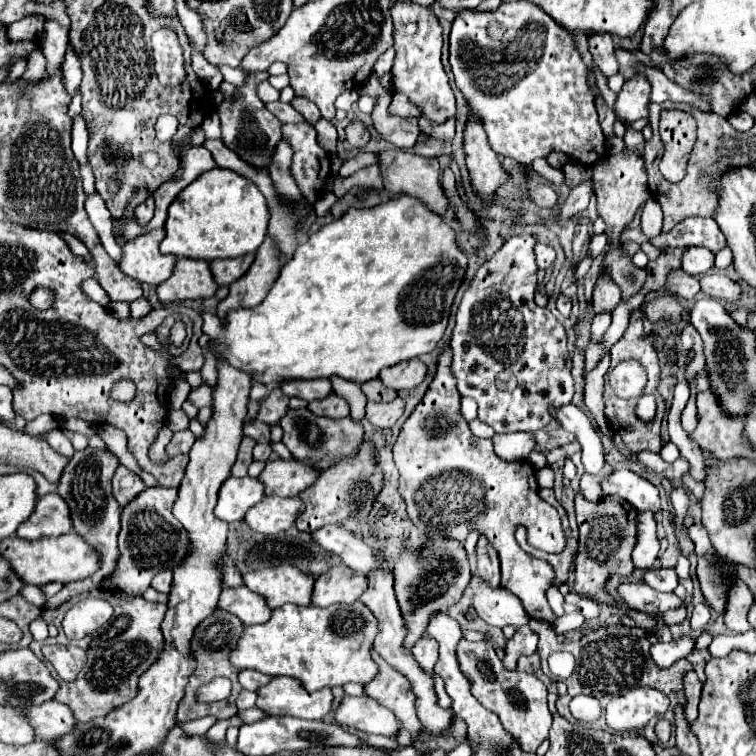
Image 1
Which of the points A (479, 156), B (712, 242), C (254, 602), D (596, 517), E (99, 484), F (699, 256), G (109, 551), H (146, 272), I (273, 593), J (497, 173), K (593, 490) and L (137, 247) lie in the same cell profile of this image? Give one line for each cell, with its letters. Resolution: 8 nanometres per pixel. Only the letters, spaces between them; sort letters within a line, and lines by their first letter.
A J
B
C
D
E G
F
H L
I
K

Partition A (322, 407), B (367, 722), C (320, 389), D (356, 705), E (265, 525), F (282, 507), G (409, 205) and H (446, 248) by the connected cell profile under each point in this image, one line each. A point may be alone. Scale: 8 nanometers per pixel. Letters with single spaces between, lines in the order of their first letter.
A
B D
C
E F
G H

